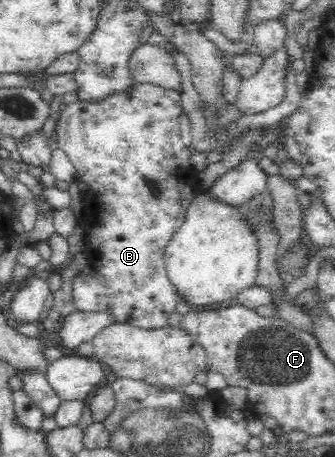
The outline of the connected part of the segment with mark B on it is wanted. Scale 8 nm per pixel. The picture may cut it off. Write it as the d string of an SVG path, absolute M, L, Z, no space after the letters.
M135 83L130 89L116 91L116 93L108 95L106 99L100 99L100 101L74 100L65 105L62 104L59 112L60 115L56 119L55 145L66 154L70 163L76 168L78 179L86 181L89 188L94 191L94 199L92 199L92 211L94 211L92 225L94 227L88 229L88 243L86 243L86 250L83 251L86 259L88 258L88 261L90 261L90 271L87 274L77 274L74 283L71 285L71 294L76 312L112 310L118 323L138 326L148 330L168 326L169 317L175 311L176 304L181 297L177 293L174 284L169 280L166 262L164 261L164 251L176 231L184 225L188 207L191 205L192 199L196 197L196 189L190 183L184 183L184 179L186 179L184 173L190 171L189 159L195 153L195 149L191 122L186 108L182 106L181 94L159 86Z

